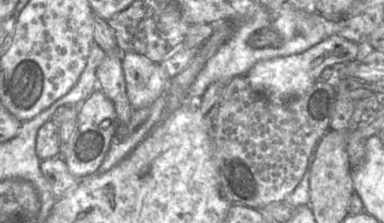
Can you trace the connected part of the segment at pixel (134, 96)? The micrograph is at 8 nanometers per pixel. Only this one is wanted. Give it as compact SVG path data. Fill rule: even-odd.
M134 52L121 53L126 93L134 110L152 105L165 93L170 77L161 63Z

